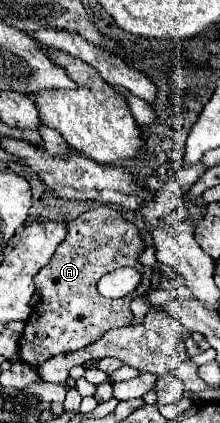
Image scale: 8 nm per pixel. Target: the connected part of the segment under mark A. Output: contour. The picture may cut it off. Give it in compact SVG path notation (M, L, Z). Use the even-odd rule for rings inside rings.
M97 205L95 209L79 215L79 219L71 221L67 227L67 239L57 247L53 259L35 275L35 289L41 291L41 301L33 307L19 339L19 357L31 367L39 367L59 353L83 349L95 343L109 329L125 327L129 319L133 319L129 303L151 287L151 267L137 261L137 257L145 251L141 231L135 223L127 221L119 209L111 205ZM119 267L137 269L141 273L139 287L121 299L101 297L97 291L99 277Z

